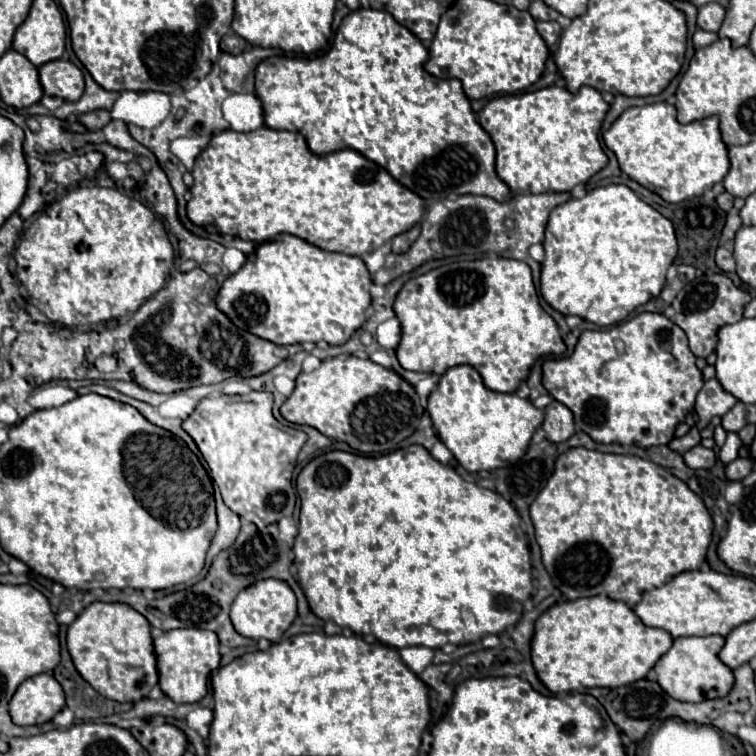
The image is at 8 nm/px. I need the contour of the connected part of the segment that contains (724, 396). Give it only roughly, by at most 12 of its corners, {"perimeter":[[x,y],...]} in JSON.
{"perimeter":[[717,378],[701,388],[695,412],[701,420],[723,416],[737,398]]}

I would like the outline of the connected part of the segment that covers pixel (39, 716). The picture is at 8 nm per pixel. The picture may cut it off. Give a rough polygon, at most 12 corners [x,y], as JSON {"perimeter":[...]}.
{"perimeter":[[53,674],[27,678],[9,704],[19,726],[45,724],[65,706]]}

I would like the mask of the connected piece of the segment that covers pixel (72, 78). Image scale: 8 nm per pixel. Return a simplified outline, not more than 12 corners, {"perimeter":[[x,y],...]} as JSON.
{"perimeter":[[67,60],[39,68],[45,94],[79,100],[83,72]]}

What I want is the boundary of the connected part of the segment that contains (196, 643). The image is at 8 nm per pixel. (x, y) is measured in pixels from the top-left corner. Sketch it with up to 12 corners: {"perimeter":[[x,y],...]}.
{"perimeter":[[179,628],[155,638],[159,686],[199,702],[219,668],[215,632]]}

